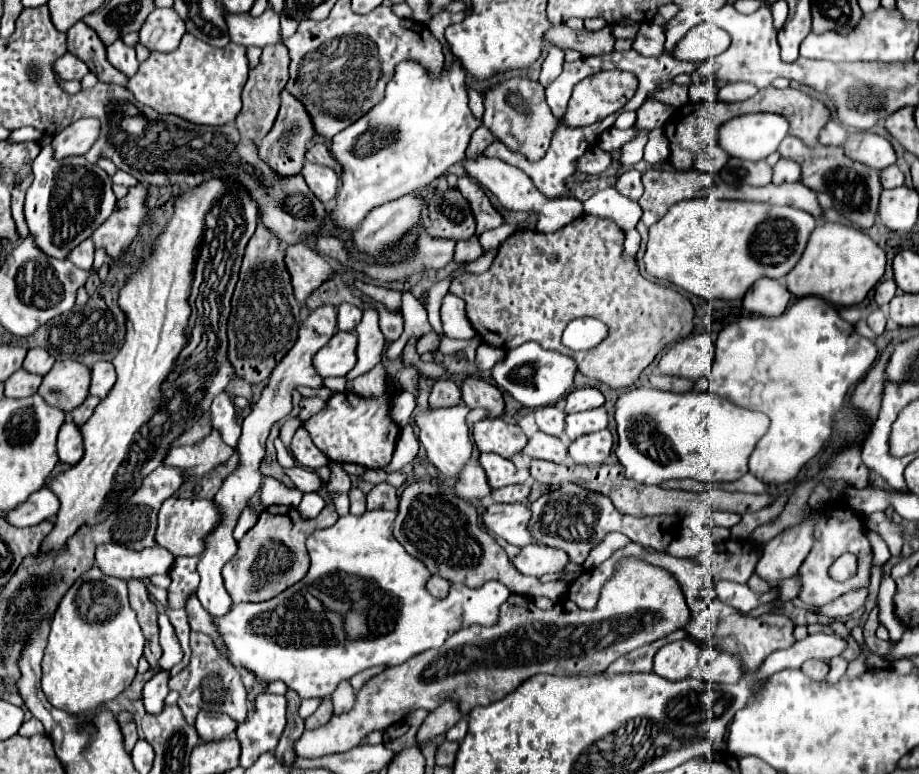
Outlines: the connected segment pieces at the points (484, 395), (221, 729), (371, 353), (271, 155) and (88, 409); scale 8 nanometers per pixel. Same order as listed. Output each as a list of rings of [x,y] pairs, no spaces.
[[[467,377],[461,383],[461,391],[463,391],[463,401],[467,407],[471,409],[483,407],[491,413],[491,417],[499,417],[503,413],[503,407],[505,407],[503,397],[495,385],[477,377]]]
[[[199,713],[195,721],[197,733],[203,741],[217,741],[229,737],[237,729],[237,721],[233,721],[229,715],[219,715],[219,717],[209,717],[207,713]]]
[[[373,309],[363,311],[363,321],[357,325],[357,337],[359,337],[359,347],[357,347],[357,365],[353,371],[347,373],[347,381],[371,371],[379,361],[381,353],[385,347],[385,337],[379,329],[379,315]]]
[[[289,91],[281,93],[281,109],[279,115],[275,119],[273,129],[261,139],[259,145],[259,153],[261,159],[277,173],[277,175],[297,175],[305,163],[305,153],[307,153],[307,143],[315,137],[315,129],[313,129],[313,121],[309,119],[309,113],[305,111],[305,107],[301,105],[301,101],[297,101]]]
[[[87,397],[83,405],[79,405],[77,409],[73,409],[73,411],[71,411],[73,421],[75,421],[75,423],[81,427],[81,425],[83,425],[83,423],[85,423],[85,421],[87,421],[91,415],[93,415],[95,407],[99,405],[99,401],[101,401],[101,399],[97,399],[97,397]]]

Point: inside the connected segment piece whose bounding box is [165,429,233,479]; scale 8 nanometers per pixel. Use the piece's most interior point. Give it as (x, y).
(197, 459)

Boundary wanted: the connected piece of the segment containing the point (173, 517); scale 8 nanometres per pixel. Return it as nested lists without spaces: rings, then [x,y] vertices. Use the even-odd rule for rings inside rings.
[[[169,497],[159,511],[159,527],[155,541],[165,547],[175,557],[181,555],[199,555],[205,551],[205,537],[211,535],[221,523],[221,511],[213,499],[179,499]]]

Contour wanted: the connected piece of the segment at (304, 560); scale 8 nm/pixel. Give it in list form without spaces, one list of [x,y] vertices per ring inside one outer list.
[[[327,503],[325,509],[319,513],[317,519],[305,521],[299,517],[297,509],[291,507],[267,507],[253,529],[245,533],[245,537],[239,541],[239,551],[233,561],[229,561],[223,567],[223,579],[225,589],[231,595],[235,603],[243,601],[269,601],[275,595],[283,593],[297,581],[301,581],[307,575],[309,569],[309,555],[305,549],[307,537],[317,529],[327,529],[335,525],[339,519],[337,511],[333,509],[333,503]]]

